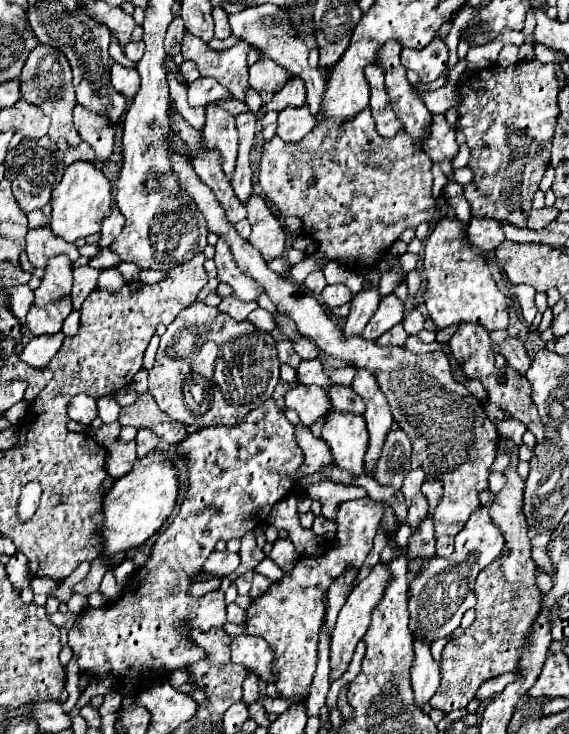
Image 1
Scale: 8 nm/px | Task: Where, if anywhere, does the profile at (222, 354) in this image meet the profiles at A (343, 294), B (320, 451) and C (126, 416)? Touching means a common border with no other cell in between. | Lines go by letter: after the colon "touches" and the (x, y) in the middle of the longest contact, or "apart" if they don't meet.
A: apart
B: apart
C: touches (168, 414)

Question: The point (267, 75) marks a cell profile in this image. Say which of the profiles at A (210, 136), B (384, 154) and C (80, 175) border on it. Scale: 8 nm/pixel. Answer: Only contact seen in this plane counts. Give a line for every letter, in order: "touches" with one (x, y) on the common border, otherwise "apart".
A: apart
B: apart
C: apart

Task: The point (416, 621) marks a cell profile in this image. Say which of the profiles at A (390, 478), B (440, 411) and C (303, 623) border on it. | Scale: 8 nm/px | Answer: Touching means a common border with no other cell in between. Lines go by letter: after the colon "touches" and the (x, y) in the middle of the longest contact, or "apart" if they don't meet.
A: apart
B: touches (456, 535)
C: apart

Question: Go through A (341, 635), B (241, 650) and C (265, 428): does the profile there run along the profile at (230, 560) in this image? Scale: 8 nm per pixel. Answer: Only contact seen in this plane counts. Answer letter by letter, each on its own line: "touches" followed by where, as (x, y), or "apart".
A: apart
B: apart
C: touches (206, 561)

